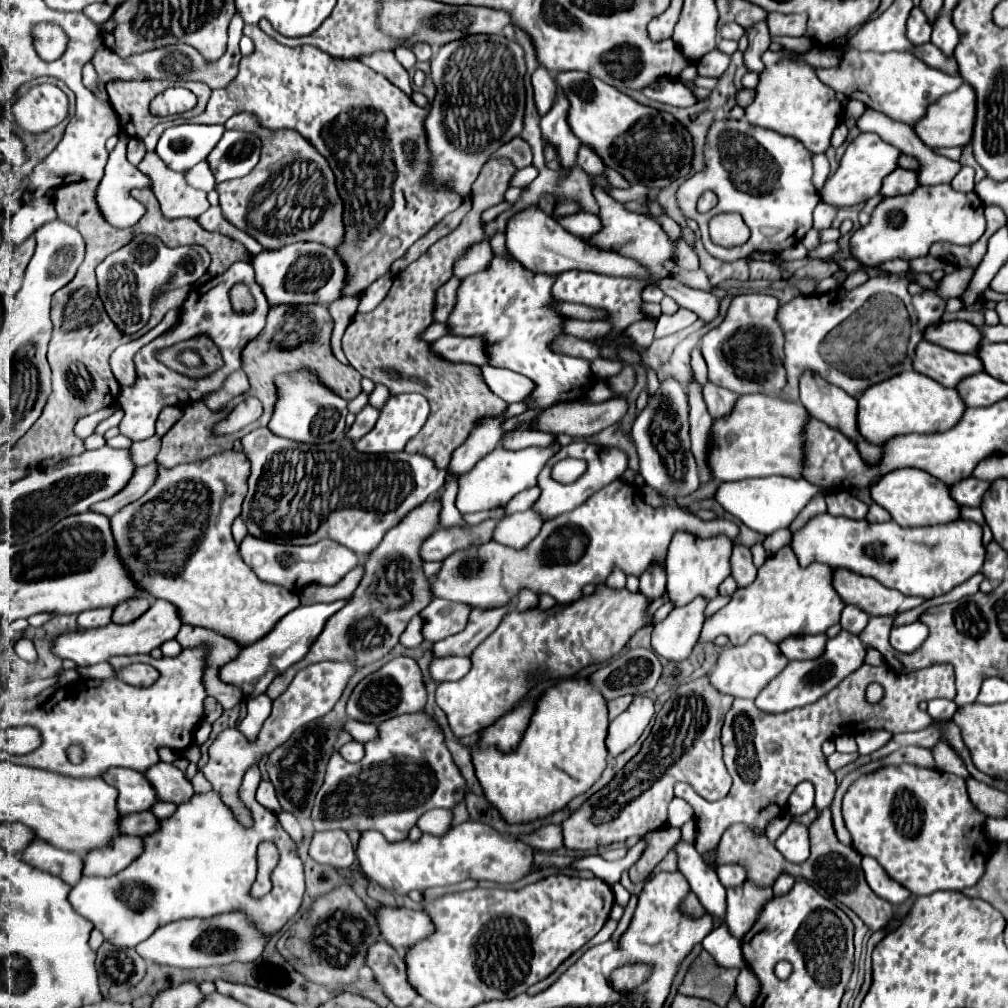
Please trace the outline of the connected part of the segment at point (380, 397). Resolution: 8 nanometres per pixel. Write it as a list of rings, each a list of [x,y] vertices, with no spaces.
[[[377,386],[377,388],[369,394],[369,404],[371,404],[371,406],[375,406],[375,408],[379,410],[379,408],[387,402],[385,398],[389,398],[389,390],[387,390],[387,388],[379,388],[379,386]]]

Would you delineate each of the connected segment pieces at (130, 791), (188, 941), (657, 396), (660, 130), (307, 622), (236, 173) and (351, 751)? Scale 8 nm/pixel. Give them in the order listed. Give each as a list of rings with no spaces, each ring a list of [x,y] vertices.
[[[109,768],[109,772],[105,772],[101,778],[119,790],[117,810],[121,816],[145,812],[157,802],[155,790],[141,772],[133,772],[129,768]]]
[[[227,914],[213,916],[209,920],[179,920],[157,928],[147,940],[135,946],[137,954],[147,962],[157,962],[177,968],[207,968],[207,966],[225,966],[231,962],[253,962],[261,956],[269,938],[261,936],[245,916]]]
[[[665,376],[661,380],[659,390],[649,396],[647,406],[635,418],[631,438],[639,454],[639,474],[645,478],[647,486],[653,486],[655,490],[671,498],[685,496],[697,490],[699,476],[689,440],[687,390],[679,380],[675,380],[673,376]]]
[[[559,72],[555,76],[555,82],[561,86],[565,98],[569,100],[569,128],[573,128],[573,134],[581,144],[593,148],[593,152],[601,156],[603,164],[617,170],[629,184],[643,184],[647,188],[661,190],[673,180],[683,180],[691,174],[691,136],[671,114],[641,106],[603,80],[591,78],[587,72]]]
[[[339,600],[333,604],[313,604],[313,606],[295,608],[293,612],[289,612],[289,616],[281,618],[277,628],[273,628],[273,632],[269,632],[265,640],[257,640],[257,644],[251,644],[249,648],[245,648],[239,654],[239,658],[225,664],[219,674],[221,680],[239,686],[247,698],[263,694],[275,676],[285,672],[291,664],[299,662],[309,652],[309,648],[313,646],[313,640],[317,640],[317,636],[321,634],[325,620],[329,620],[331,614],[343,608],[343,604],[345,600]]]
[[[227,130],[215,150],[211,150],[211,154],[207,156],[215,182],[219,184],[223,180],[247,176],[259,162],[259,152],[261,140],[255,134]]]
[[[351,740],[347,744],[341,746],[339,754],[347,760],[347,762],[359,762],[363,756],[365,756],[365,750],[363,750],[363,744],[357,742],[357,740]]]

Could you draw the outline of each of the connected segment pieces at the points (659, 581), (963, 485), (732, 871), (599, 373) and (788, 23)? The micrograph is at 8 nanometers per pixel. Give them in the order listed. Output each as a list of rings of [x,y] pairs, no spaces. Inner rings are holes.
[[[653,564],[639,576],[639,590],[651,600],[657,600],[665,592],[665,570],[661,564]]]
[[[965,478],[959,480],[957,484],[951,486],[951,496],[953,500],[957,500],[957,504],[961,506],[981,506],[981,498],[987,492],[989,484],[985,484],[985,480],[977,480],[977,478]]]
[[[737,864],[719,866],[717,876],[719,876],[719,882],[725,888],[735,888],[735,886],[741,886],[745,882],[745,870],[741,866],[737,866]]]
[[[601,357],[591,362],[591,371],[597,378],[608,378],[616,375],[622,368],[621,363]]]
[[[771,12],[767,16],[767,26],[771,36],[805,36],[807,16],[803,14],[779,14]]]

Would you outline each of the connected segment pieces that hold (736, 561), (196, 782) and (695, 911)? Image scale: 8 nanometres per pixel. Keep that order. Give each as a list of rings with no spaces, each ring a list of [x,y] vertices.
[[[735,544],[733,546],[733,554],[731,554],[731,576],[735,578],[737,586],[749,586],[755,576],[757,576],[757,568],[751,560],[751,552],[747,546],[743,544]]]
[[[199,769],[191,780],[191,783],[196,794],[207,793],[212,790],[211,784],[205,779],[203,773]]]
[[[692,891],[681,903],[681,910],[685,915],[693,918],[699,918],[699,916],[703,916],[703,914],[705,914],[705,908],[703,908],[697,896]]]

